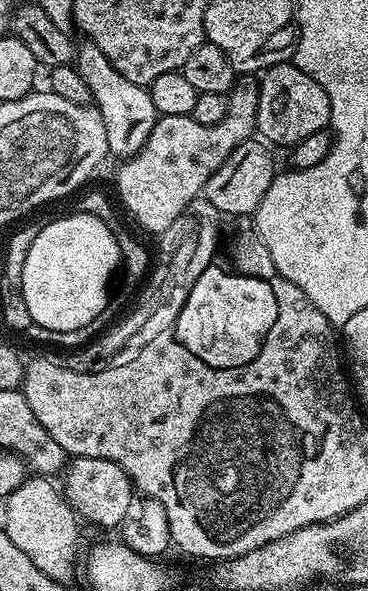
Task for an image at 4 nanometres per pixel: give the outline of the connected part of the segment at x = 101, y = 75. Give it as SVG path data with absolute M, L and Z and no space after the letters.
M83 39L78 42L73 68L79 75L82 85L89 87L93 108L99 112L103 124L101 134L105 149L118 159L126 159L137 155L141 147L145 147L145 139L149 139L149 131L153 131L155 122L160 116L153 107L150 88L129 83L127 79L111 63L105 59L105 51L97 47L97 43Z

